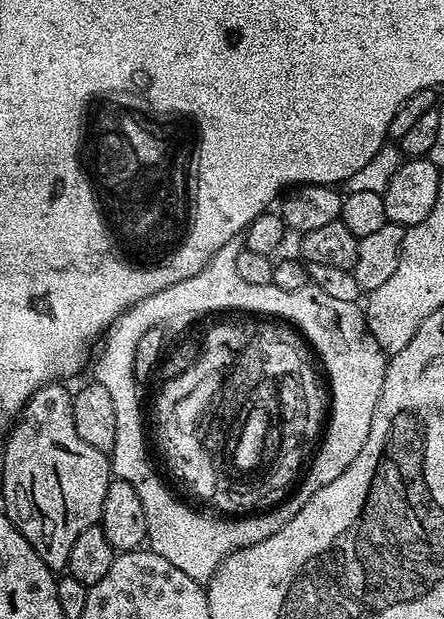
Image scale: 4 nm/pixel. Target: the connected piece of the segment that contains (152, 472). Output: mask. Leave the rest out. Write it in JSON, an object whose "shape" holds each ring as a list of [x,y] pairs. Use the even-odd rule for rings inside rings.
{"shape":[[[237,240],[227,242],[211,257],[207,266],[199,270],[199,274],[183,278],[183,282],[175,282],[175,286],[167,286],[165,290],[159,290],[131,306],[109,327],[91,364],[92,379],[107,386],[111,399],[115,402],[117,429],[111,453],[111,472],[116,479],[131,482],[131,486],[135,486],[135,494],[139,494],[139,502],[143,502],[143,514],[147,514],[148,547],[159,554],[159,558],[167,558],[171,566],[183,570],[183,574],[202,582],[208,581],[217,567],[235,550],[246,548],[249,544],[258,544],[263,542],[263,538],[275,534],[279,526],[303,510],[315,490],[323,490],[327,482],[335,482],[335,478],[339,478],[339,474],[343,474],[343,470],[355,462],[355,457],[359,450],[363,450],[363,442],[367,442],[367,434],[371,430],[371,418],[383,390],[387,363],[387,354],[379,342],[375,342],[371,330],[365,327],[365,313],[356,303],[331,298],[314,286],[306,286],[303,290],[279,290],[279,286],[272,283],[254,286],[239,275],[239,270],[235,270],[238,251]],[[224,308],[234,308],[237,312],[262,312],[265,315],[262,317],[276,318],[296,328],[311,345],[312,351],[316,355],[318,352],[325,363],[329,388],[333,391],[333,408],[331,404],[331,415],[319,440],[321,449],[318,450],[313,465],[311,460],[304,469],[299,480],[301,488],[292,489],[293,496],[286,495],[276,506],[244,518],[212,520],[211,517],[180,504],[169,493],[168,486],[161,484],[156,470],[149,465],[149,452],[145,449],[145,416],[141,413],[143,397],[138,392],[133,392],[133,360],[139,346],[137,336],[141,336],[149,324],[154,324],[157,320],[182,320],[189,326],[200,316],[205,316],[208,312],[221,312]]]}

